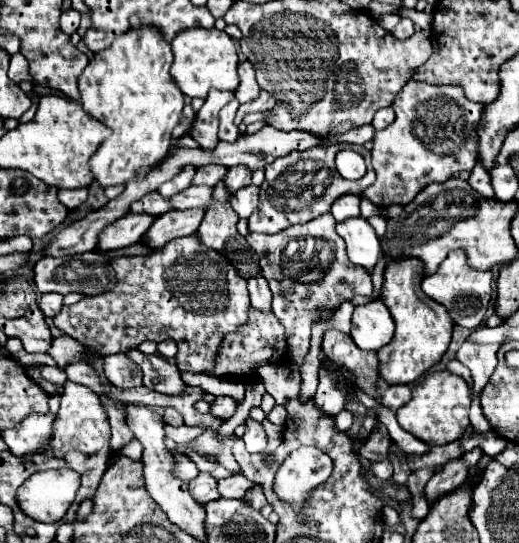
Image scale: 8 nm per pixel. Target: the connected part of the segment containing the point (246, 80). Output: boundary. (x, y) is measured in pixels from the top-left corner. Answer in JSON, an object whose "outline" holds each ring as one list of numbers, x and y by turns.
{"outline":[[249,61,241,63,239,65,239,77,241,77,241,83,235,91,235,97,239,99,239,103,247,103,247,101,253,101,257,99,259,95,259,85,257,85,257,79,255,79,255,71,253,71,253,65]]}

